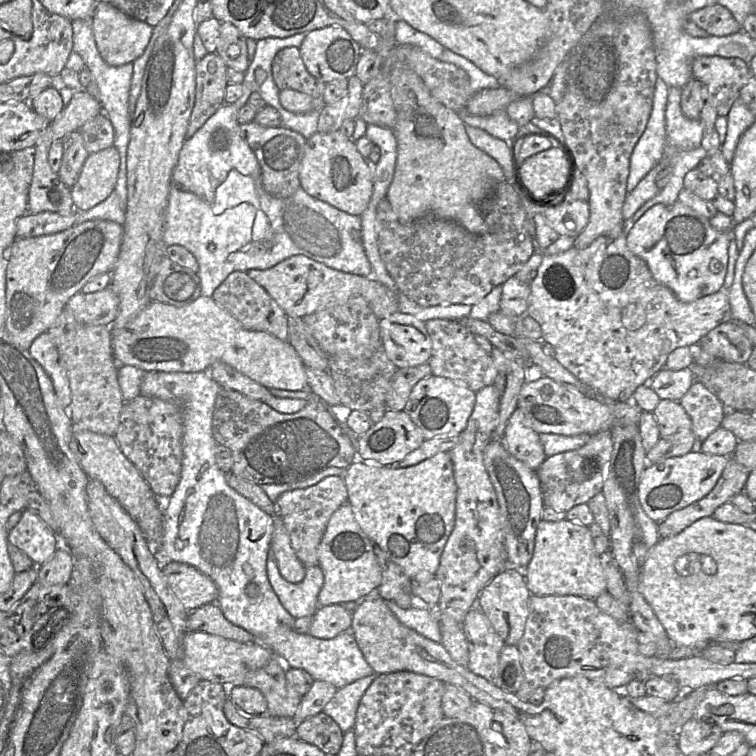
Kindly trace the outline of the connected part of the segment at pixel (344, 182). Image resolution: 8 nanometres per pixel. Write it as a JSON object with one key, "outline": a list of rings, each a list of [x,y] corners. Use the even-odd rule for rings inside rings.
{"outline":[[[340,130],[329,132],[329,133],[321,133],[316,131],[313,135],[306,138],[304,156],[302,158],[300,170],[299,170],[299,180],[303,190],[307,192],[310,196],[317,198],[318,200],[321,200],[323,202],[326,202],[343,212],[346,212],[351,215],[360,216],[366,210],[371,199],[372,190],[373,190],[373,175],[374,172],[373,172],[372,163],[369,161],[368,158],[364,158],[360,154],[360,152],[356,148],[355,142],[351,138],[348,138],[345,135],[343,135]]]}

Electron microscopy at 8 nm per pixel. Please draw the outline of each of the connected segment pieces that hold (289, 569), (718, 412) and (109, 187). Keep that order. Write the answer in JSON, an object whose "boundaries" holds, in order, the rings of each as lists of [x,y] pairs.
{"boundaries":[[[[279,515],[273,517],[273,524],[270,551],[277,563],[279,573],[289,583],[300,583],[305,577],[305,566],[297,558]]],[[[697,380],[679,402],[691,419],[695,439],[701,442],[721,426],[722,418],[727,413],[726,407],[716,395]]],[[[113,145],[88,155],[71,188],[75,210],[89,210],[114,191],[119,163],[119,154]]]]}

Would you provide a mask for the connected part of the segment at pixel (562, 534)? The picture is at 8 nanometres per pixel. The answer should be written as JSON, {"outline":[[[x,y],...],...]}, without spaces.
{"outline":[[[565,519],[539,522],[533,555],[523,576],[529,592],[536,596],[574,595],[594,600],[607,587],[602,557],[595,551],[589,527]]]}

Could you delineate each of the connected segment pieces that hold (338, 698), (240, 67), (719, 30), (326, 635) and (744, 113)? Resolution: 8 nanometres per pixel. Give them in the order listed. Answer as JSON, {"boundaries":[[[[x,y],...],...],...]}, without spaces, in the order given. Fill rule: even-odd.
{"boundaries":[[[[373,673],[337,689],[321,711],[336,722],[343,734],[353,729],[360,700],[376,676]]],[[[220,23],[216,52],[228,68],[245,73],[249,66],[246,37],[231,23]]],[[[717,3],[690,13],[688,18],[710,36],[727,36],[742,30],[732,13]]],[[[340,604],[319,607],[312,616],[308,634],[319,639],[332,639],[350,630],[351,614]]],[[[740,97],[737,98],[727,115],[726,139],[720,147],[729,165],[733,159],[740,137],[753,124],[754,120],[755,114],[746,107]]]]}

